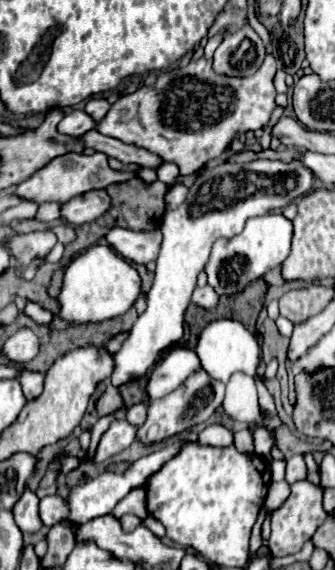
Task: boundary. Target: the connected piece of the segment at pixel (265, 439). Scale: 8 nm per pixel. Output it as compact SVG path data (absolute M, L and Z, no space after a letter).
M262 425L250 427L250 433L252 433L252 439L254 439L254 453L262 455L262 457L270 457L272 447L276 445L276 439L272 437L272 433Z

